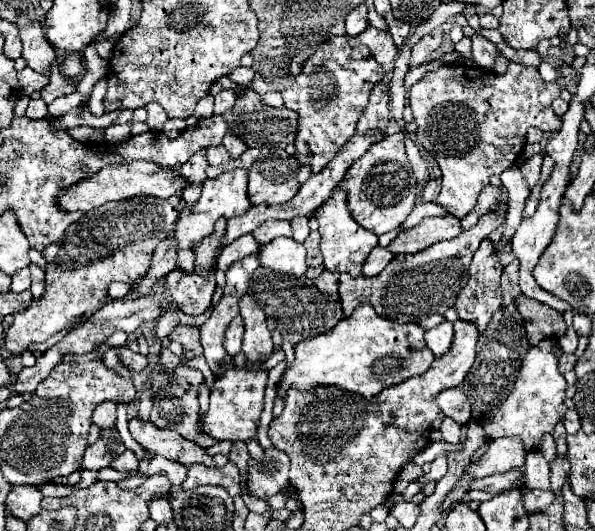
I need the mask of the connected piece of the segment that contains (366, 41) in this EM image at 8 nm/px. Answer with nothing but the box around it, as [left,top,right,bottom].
[348,27,396,65]

